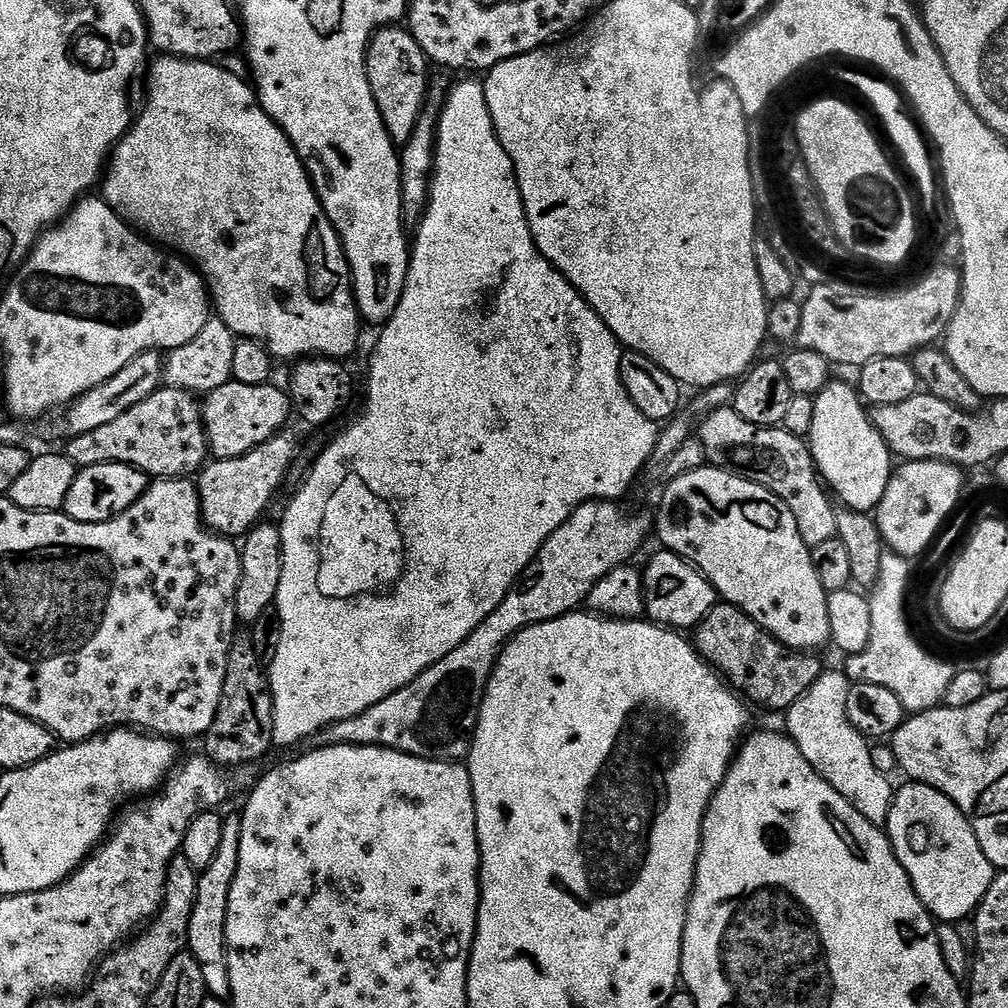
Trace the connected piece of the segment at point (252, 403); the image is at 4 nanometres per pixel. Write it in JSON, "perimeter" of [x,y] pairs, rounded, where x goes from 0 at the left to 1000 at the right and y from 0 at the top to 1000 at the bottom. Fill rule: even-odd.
{"perimeter":[[[229,376],[201,394],[202,429],[206,432],[207,449],[213,455],[240,454],[281,426],[278,424],[285,419],[286,412],[291,412],[292,406],[285,388],[272,382],[267,379],[260,383],[244,383]]]}

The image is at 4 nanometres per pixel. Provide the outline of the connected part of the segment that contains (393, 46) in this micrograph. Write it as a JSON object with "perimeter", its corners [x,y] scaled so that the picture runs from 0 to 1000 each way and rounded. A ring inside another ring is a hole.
{"perimeter":[[[386,26],[375,29],[369,36],[361,65],[365,68],[365,80],[371,101],[375,105],[375,113],[379,113],[379,121],[389,142],[400,145],[407,141],[407,133],[411,133],[411,125],[415,125],[415,117],[421,112],[427,86],[425,55],[419,50],[419,46],[415,46],[415,42],[411,42],[404,27]]]}

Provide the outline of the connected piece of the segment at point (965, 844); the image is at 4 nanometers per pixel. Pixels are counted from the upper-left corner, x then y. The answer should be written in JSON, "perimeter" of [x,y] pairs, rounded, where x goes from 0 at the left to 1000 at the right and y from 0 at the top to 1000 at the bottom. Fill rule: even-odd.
{"perimeter":[[[918,778],[898,779],[888,783],[879,818],[887,847],[925,910],[933,915],[961,912],[978,891],[990,862],[978,851],[958,808],[945,794]]]}

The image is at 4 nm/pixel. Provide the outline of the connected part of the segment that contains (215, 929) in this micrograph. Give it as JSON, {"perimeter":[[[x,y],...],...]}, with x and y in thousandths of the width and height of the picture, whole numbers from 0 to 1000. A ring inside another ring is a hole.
{"perimeter":[[[226,810],[220,819],[220,835],[216,839],[216,851],[208,855],[203,865],[197,866],[194,874],[194,890],[192,891],[192,907],[188,907],[188,923],[187,924],[186,943],[200,958],[200,974],[202,983],[209,991],[225,993],[229,989],[228,962],[226,961],[226,936],[224,935],[224,907],[228,899],[228,879],[232,879],[232,867],[236,867],[236,839],[240,831],[238,810]]]}

